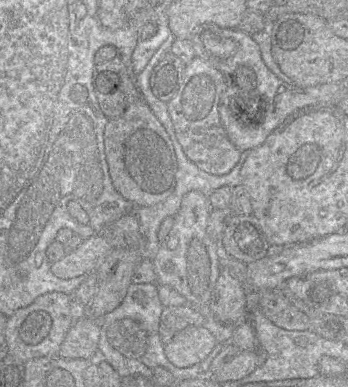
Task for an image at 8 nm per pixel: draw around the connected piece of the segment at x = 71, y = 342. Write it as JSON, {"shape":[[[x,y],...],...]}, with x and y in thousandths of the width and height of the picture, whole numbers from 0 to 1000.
{"shape":[[[236,819],[210,835],[178,884],[167,917],[178,925],[236,925],[267,935],[282,912],[290,827]]]}

